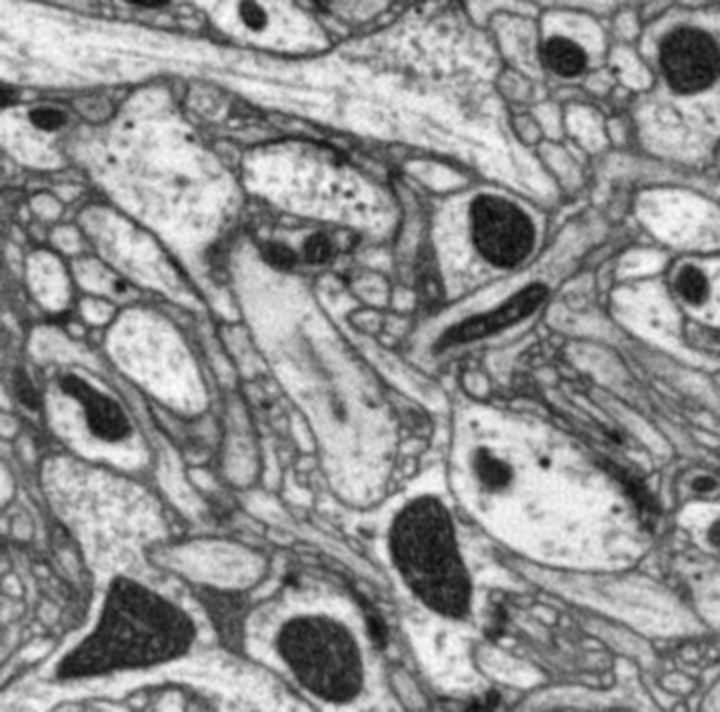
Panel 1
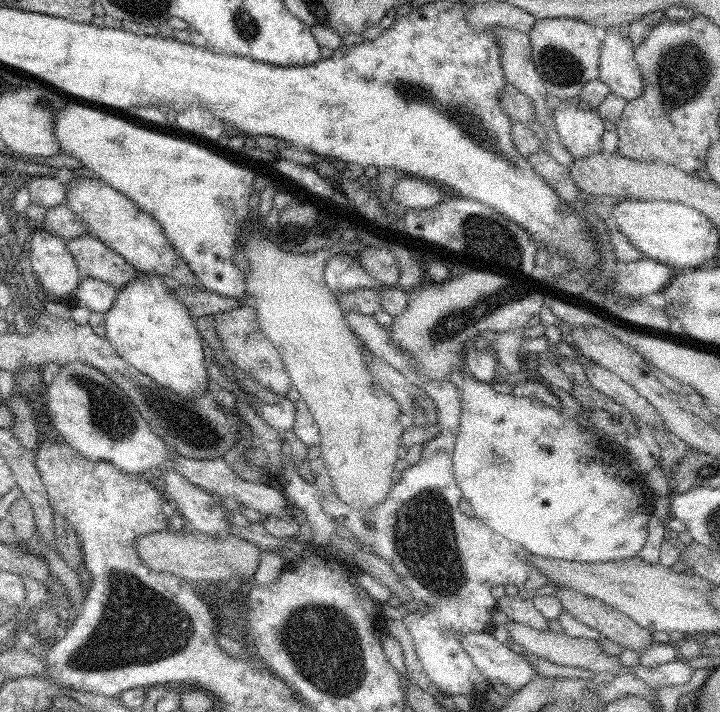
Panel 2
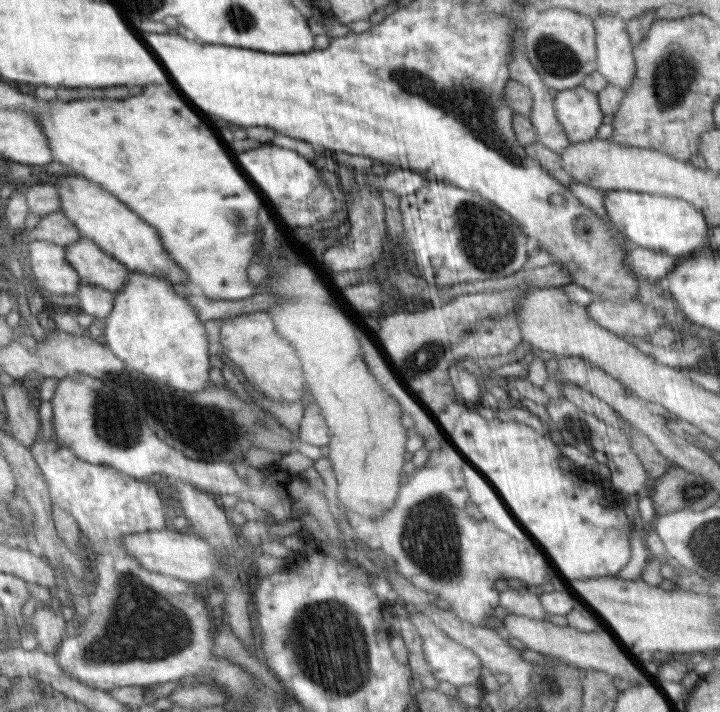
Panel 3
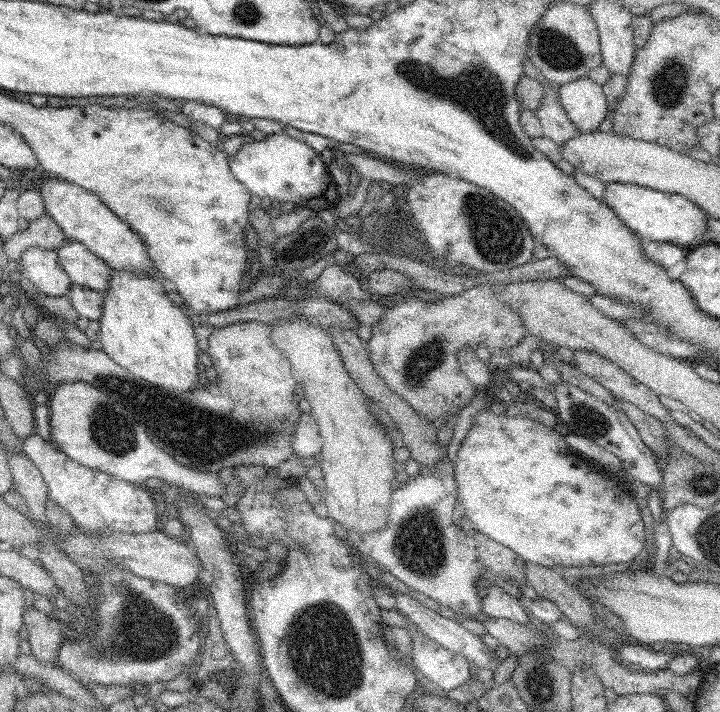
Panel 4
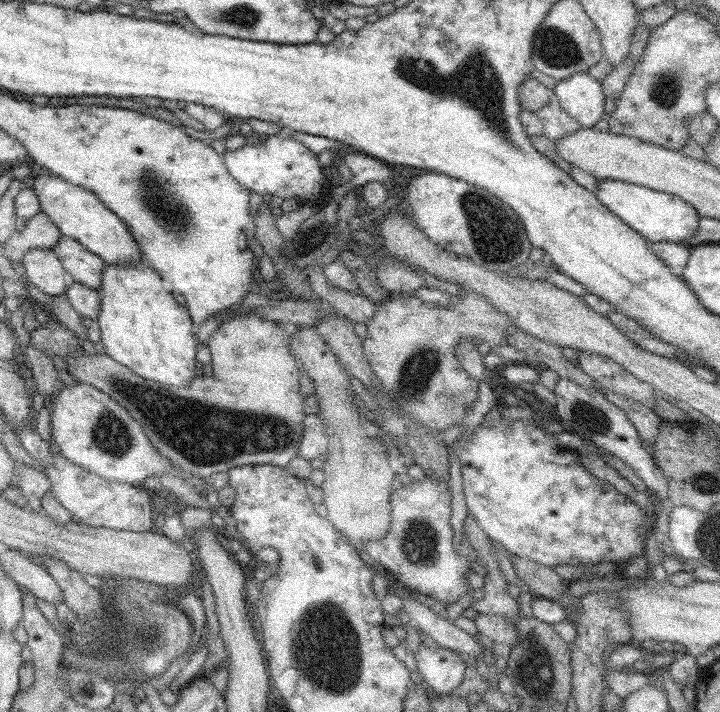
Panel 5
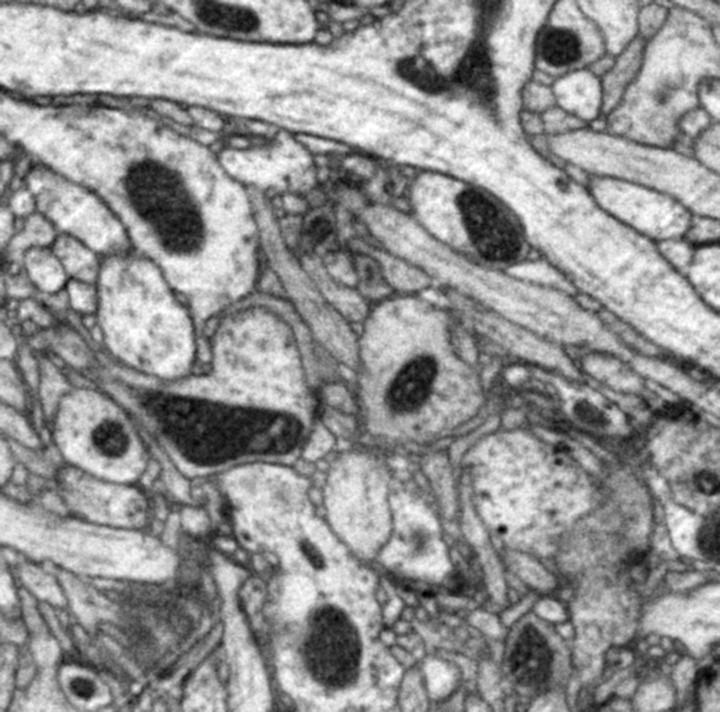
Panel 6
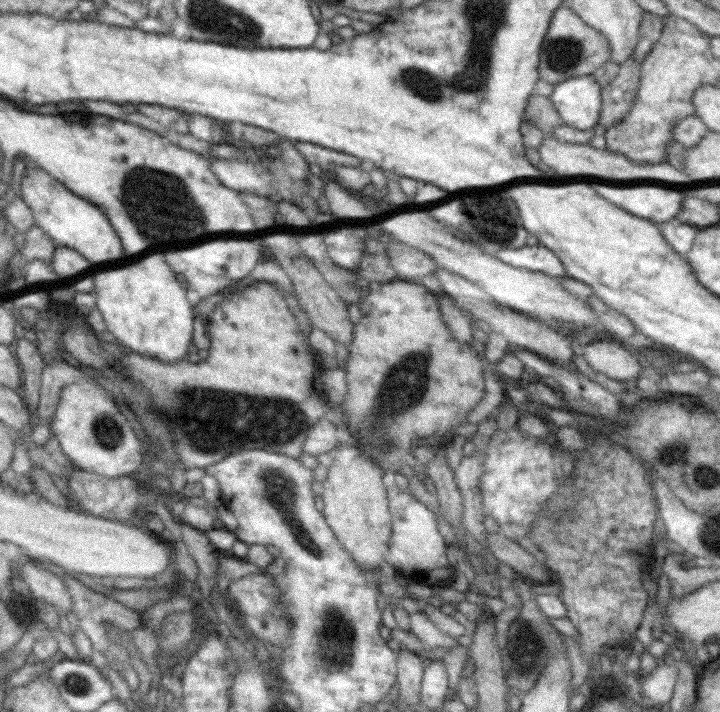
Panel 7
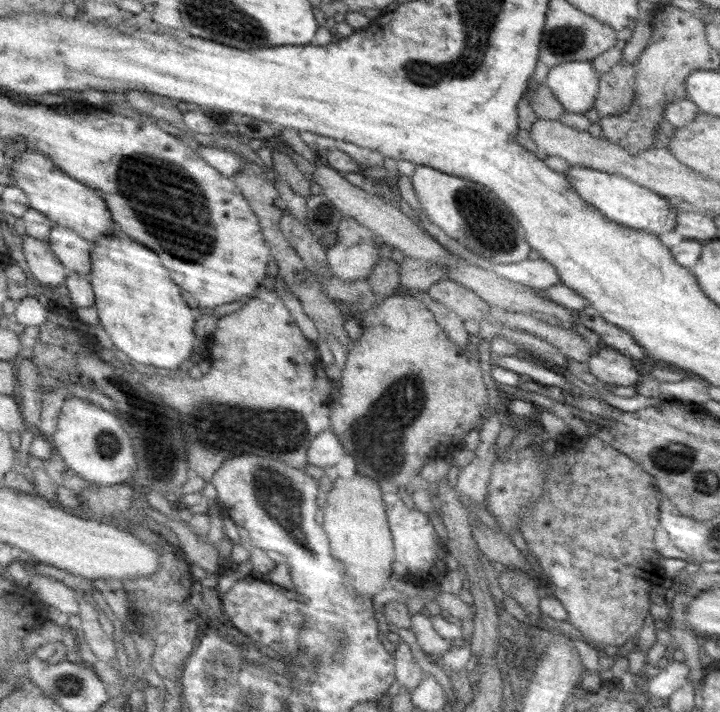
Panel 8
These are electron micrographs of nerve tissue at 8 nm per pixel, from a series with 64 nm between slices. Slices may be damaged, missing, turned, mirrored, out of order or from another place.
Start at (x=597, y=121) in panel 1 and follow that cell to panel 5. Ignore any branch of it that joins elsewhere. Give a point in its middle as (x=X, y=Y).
(x=581, y=95)

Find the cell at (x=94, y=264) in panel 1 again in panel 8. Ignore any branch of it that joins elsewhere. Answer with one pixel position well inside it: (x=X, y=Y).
(x=70, y=249)

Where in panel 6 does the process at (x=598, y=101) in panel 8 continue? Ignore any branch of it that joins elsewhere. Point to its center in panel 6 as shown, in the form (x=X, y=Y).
(x=626, y=67)

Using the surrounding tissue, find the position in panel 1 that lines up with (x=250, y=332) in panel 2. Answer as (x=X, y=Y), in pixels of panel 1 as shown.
(x=245, y=345)

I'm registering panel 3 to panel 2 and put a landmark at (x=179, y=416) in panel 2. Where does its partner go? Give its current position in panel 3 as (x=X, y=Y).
(x=183, y=418)

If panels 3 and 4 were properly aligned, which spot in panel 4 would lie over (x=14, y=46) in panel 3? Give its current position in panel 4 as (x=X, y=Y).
(x=4, y=54)

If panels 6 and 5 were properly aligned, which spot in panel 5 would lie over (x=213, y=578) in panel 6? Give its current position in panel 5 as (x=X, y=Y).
(x=213, y=578)

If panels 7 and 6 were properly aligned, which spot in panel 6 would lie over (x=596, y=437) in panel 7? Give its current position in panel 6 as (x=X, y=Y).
(x=597, y=444)

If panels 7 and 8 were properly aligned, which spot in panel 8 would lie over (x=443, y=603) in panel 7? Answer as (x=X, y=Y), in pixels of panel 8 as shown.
(x=444, y=607)

